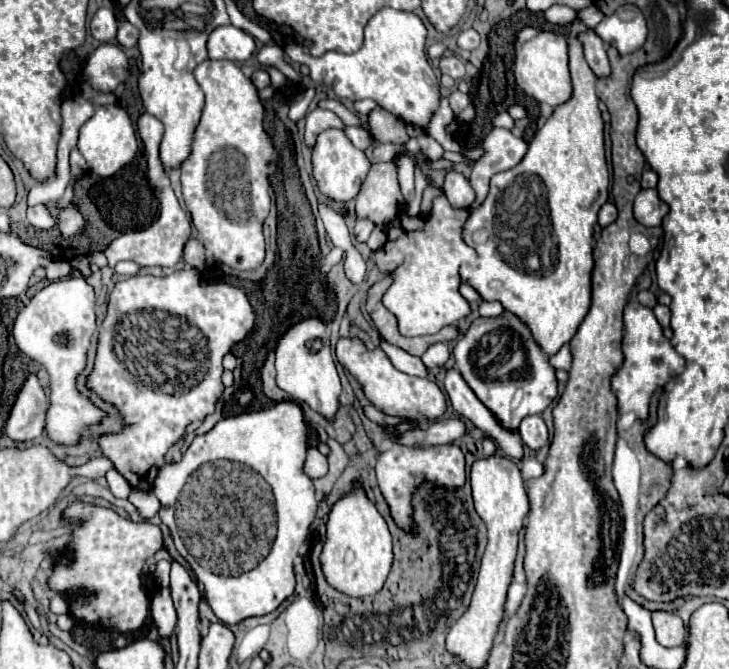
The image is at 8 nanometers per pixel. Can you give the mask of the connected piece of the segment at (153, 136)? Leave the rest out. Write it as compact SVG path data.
M144 113L140 115L138 119L138 133L144 141L144 150L146 153L146 159L148 159L148 179L152 181L152 185L158 189L158 195L160 195L160 215L158 219L148 227L148 229L142 229L142 231L130 231L130 233L124 233L120 235L118 239L114 239L108 247L106 247L106 257L108 257L108 267L114 267L118 261L122 259L128 259L128 261L134 261L138 265L144 265L144 267L174 267L178 263L178 259L182 257L182 247L184 247L184 241L192 235L192 229L190 229L190 223L172 191L172 185L170 185L170 177L160 161L160 141L162 141L162 133L164 133L164 125L160 119L156 119L154 115L150 113Z

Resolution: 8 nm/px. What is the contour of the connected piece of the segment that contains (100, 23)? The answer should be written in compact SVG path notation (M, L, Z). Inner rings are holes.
M102 7L94 13L92 21L90 21L90 31L94 35L94 39L98 41L112 41L116 37L116 17L112 13L112 9Z

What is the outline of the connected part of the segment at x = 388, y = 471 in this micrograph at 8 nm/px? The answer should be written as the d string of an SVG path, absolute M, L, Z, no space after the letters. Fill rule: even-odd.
M396 445L384 453L380 453L378 461L376 461L376 477L378 477L378 485L382 489L384 499L390 505L392 517L394 521L402 527L402 529L410 529L412 519L412 505L410 505L410 497L412 491L424 481L424 479L432 479L436 481L440 487L460 487L466 481L466 471L464 471L464 455L456 445L436 445L436 447L404 447L404 445Z

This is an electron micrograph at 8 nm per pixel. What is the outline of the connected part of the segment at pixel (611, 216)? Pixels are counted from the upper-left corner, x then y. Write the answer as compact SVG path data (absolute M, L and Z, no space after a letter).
M604 203L602 209L600 209L600 213L598 213L598 223L600 223L602 227L606 227L606 225L610 225L614 219L616 219L616 207L614 207L614 203Z

